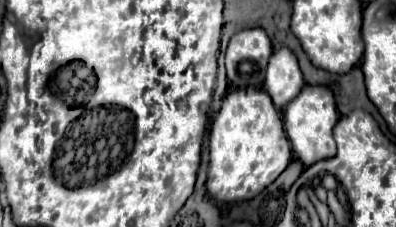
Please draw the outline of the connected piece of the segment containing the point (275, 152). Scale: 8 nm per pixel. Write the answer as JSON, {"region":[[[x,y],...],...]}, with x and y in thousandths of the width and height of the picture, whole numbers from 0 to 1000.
{"region":[[[588,388],[558,449],[558,485],[543,511],[528,573],[528,758],[523,758],[523,846],[553,890],[583,881],[634,881],[674,811],[684,811],[715,740],[735,714],[735,626],[720,599],[710,502],[699,493],[684,423],[659,388]]]}

